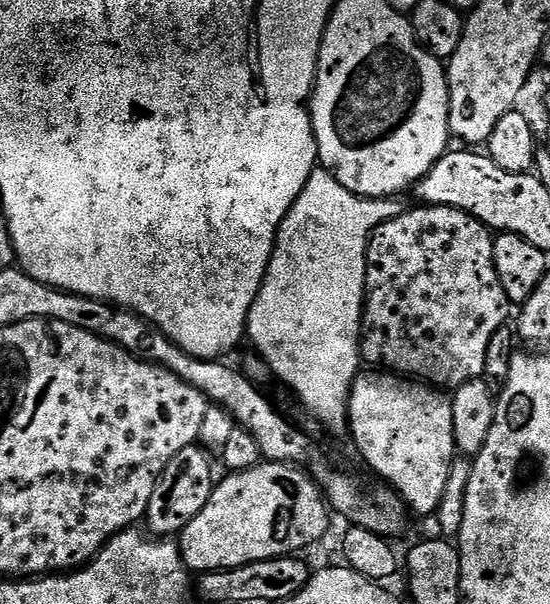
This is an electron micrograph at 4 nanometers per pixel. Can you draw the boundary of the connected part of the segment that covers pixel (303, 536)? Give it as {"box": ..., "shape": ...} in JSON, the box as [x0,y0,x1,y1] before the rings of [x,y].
{"box":[179,460,331,575],"shape":[[[264,460],[245,470],[230,473],[216,483],[211,500],[187,524],[179,535],[179,549],[185,569],[198,575],[210,574],[212,570],[230,570],[243,564],[255,564],[259,560],[288,558],[302,553],[304,546],[313,546],[329,530],[331,511],[325,495],[317,483],[291,462],[266,462]]]}

